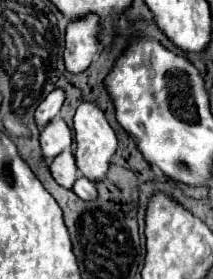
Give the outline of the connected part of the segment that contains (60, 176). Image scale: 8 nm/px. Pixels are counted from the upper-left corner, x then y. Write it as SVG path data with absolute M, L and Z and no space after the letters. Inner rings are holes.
M65 150L65 152L61 152L59 156L55 156L51 160L49 162L49 172L51 172L53 180L59 186L71 188L73 186L73 180L77 178L77 168L75 168L75 160L73 160L71 150Z

